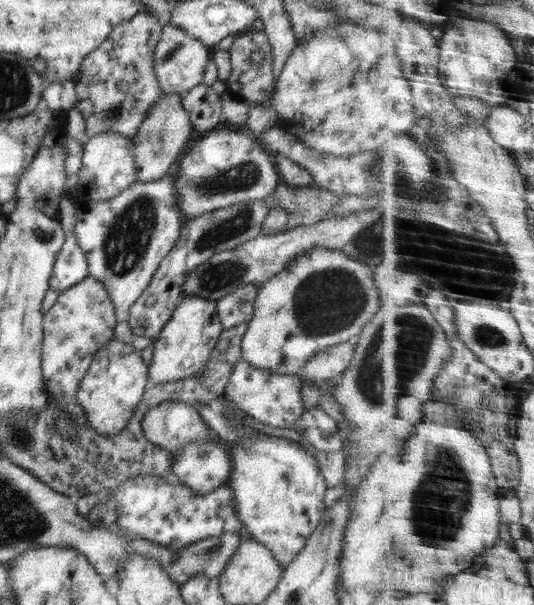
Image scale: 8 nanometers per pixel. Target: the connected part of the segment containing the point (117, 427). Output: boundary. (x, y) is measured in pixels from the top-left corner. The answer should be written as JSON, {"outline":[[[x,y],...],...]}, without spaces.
{"outline":[[[114,337],[104,348],[94,353],[94,359],[86,375],[80,381],[77,395],[86,414],[90,427],[102,436],[114,437],[126,428],[136,406],[144,399],[143,395],[149,381],[148,366],[142,360],[141,351],[134,346],[120,342]]]}

